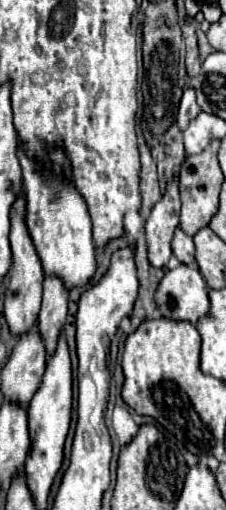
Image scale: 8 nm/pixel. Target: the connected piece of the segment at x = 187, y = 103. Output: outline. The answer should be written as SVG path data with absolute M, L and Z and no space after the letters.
M185 89L183 99L181 99L181 105L179 105L179 113L177 113L179 129L185 131L187 125L189 125L189 121L195 119L199 115L199 111L201 111L201 107L195 101L195 91L193 89Z

